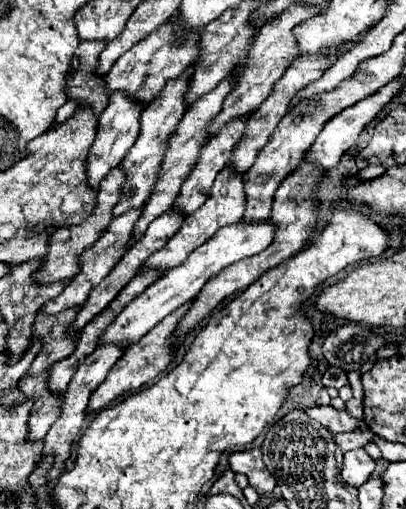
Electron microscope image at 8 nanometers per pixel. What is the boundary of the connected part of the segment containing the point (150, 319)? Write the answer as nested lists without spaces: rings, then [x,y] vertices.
[[[263,220],[263,222],[237,222],[237,224],[217,230],[213,234],[213,238],[209,238],[203,246],[195,248],[183,264],[169,268],[163,274],[163,278],[153,282],[141,296],[137,296],[129,306],[125,306],[123,312],[113,320],[113,324],[103,332],[103,338],[99,340],[99,344],[113,342],[113,344],[129,346],[129,344],[141,340],[167,314],[175,312],[181,304],[195,298],[209,278],[217,276],[223,268],[227,268],[233,262],[239,262],[243,258],[263,252],[273,242],[273,234],[275,234],[273,228],[275,228],[273,222]]]

